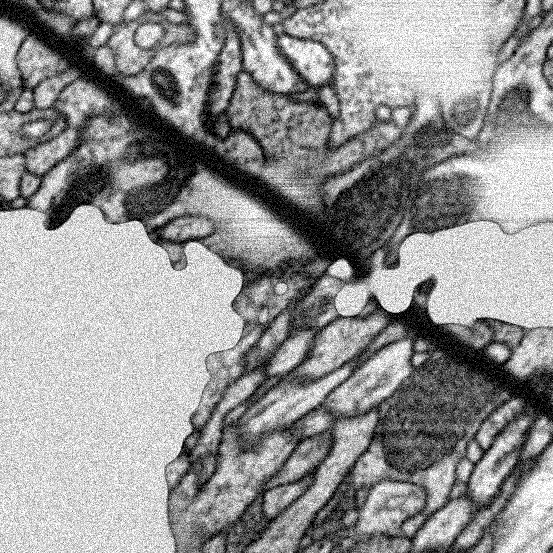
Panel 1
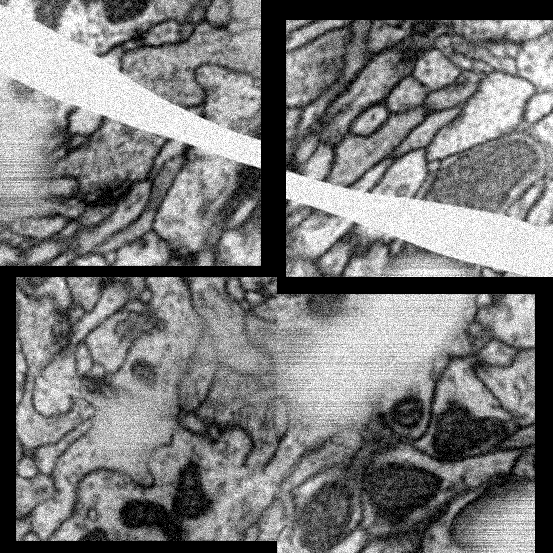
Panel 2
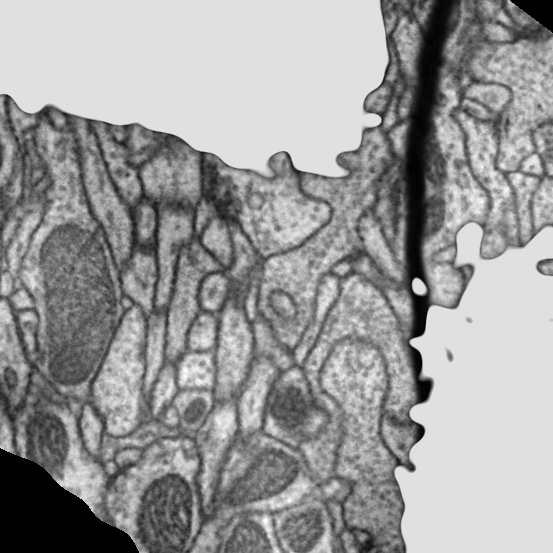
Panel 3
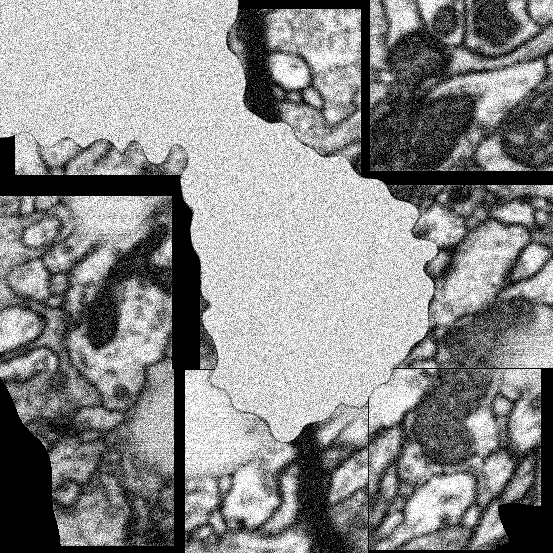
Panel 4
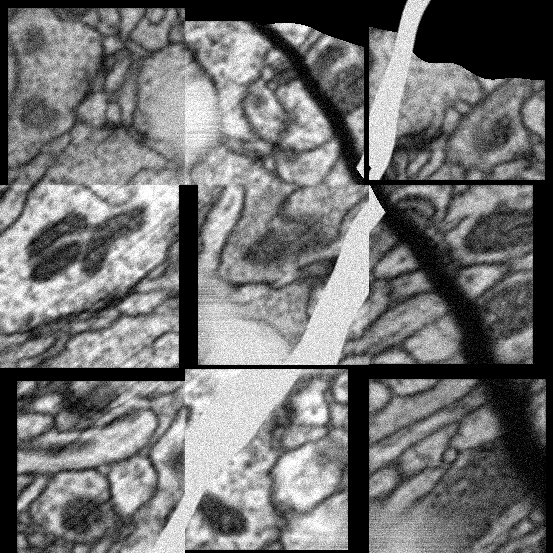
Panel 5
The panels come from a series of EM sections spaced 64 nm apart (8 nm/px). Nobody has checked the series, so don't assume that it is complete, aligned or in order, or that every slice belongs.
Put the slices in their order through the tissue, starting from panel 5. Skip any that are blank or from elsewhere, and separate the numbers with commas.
5, 3, 2, 1, 4

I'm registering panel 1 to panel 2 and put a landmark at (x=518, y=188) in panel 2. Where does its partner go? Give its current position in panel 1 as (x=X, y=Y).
(x=493, y=404)

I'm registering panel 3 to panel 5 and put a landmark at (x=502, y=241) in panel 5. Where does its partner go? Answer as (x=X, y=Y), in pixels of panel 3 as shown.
(x=230, y=543)

